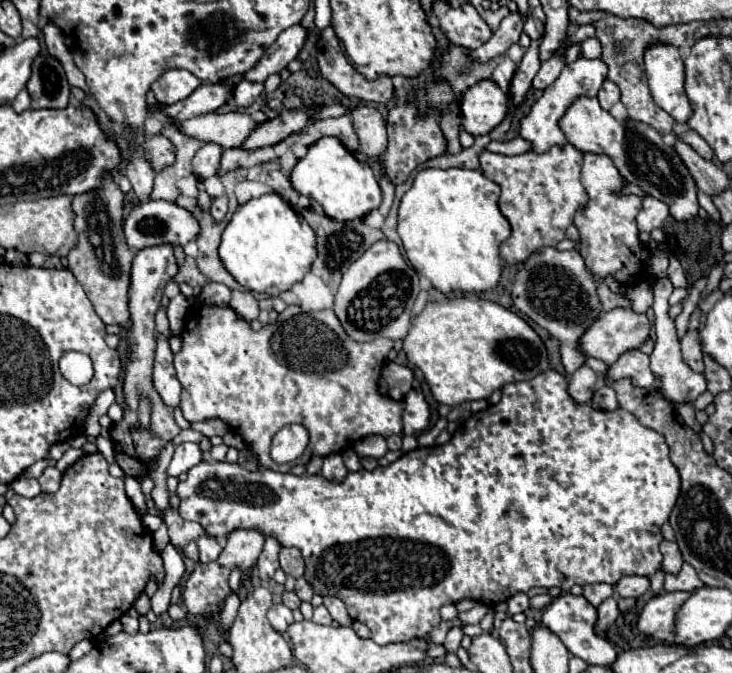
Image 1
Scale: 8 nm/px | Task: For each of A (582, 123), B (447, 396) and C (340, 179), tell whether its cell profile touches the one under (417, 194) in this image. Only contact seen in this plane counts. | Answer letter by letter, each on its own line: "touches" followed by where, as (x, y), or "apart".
A: apart
B: touches (466, 294)
C: apart

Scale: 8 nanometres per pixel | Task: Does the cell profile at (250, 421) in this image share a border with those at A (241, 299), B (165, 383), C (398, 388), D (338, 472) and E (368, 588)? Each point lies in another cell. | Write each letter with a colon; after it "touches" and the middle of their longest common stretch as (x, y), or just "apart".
A: touches (237, 314)
B: touches (177, 379)
C: touches (380, 375)
D: touches (332, 453)
E: touches (273, 470)

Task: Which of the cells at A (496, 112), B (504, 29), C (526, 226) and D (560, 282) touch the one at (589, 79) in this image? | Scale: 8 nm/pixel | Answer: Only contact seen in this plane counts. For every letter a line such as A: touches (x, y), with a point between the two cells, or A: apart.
A: apart
B: apart
C: touches (548, 149)
D: apart

